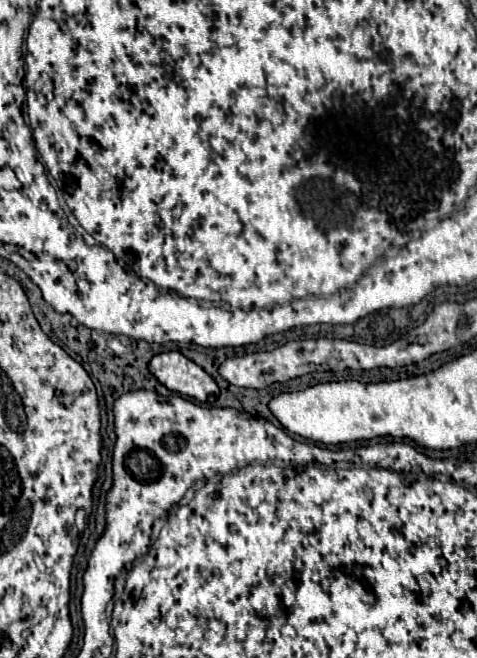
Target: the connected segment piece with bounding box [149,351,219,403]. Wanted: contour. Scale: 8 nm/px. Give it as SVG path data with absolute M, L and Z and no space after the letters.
M179 351L159 353L149 361L149 371L171 391L197 399L201 403L213 403L219 395L217 383L191 359Z

